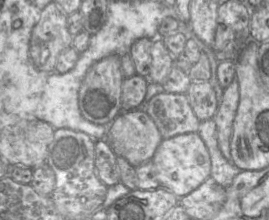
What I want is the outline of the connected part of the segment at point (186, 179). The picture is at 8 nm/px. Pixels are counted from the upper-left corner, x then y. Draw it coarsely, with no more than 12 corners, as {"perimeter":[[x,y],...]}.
{"perimeter":[[197,132],[163,139],[151,162],[179,199],[211,174]]}

